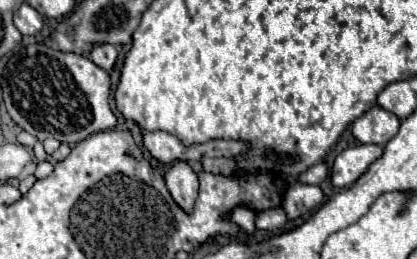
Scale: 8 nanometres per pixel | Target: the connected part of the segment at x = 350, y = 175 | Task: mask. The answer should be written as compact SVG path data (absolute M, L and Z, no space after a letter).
M353 145L343 149L331 169L331 181L335 187L349 187L353 185L373 161L377 161L383 155L381 145Z

